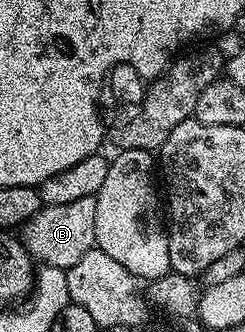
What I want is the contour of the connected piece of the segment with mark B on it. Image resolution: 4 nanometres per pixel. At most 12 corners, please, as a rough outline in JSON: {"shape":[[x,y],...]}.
{"shape":[[94,197],[21,227],[36,263],[68,270],[96,247]]}

